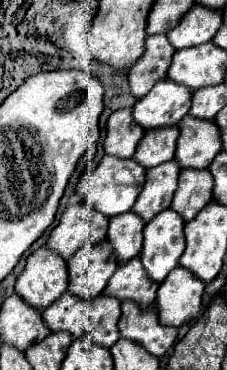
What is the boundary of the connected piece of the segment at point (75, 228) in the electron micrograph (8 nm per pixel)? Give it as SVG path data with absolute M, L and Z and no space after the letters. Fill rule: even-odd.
M73 203L67 205L59 225L51 231L47 247L57 251L63 259L69 259L69 255L77 253L81 247L89 243L101 243L107 235L109 217L99 213L91 205Z

